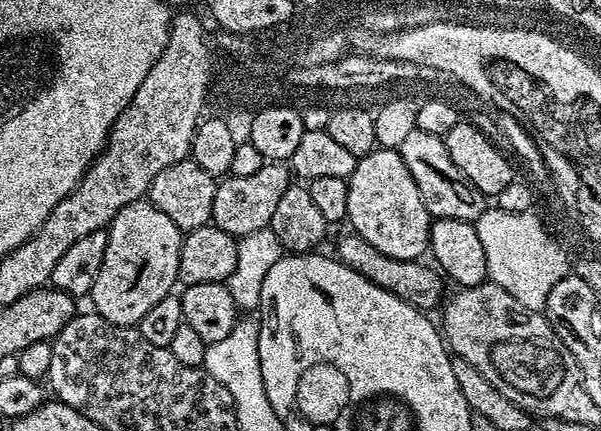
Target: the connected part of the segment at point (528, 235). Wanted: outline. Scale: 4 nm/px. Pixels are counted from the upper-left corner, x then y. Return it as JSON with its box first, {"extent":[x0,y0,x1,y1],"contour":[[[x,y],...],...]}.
{"extent":[475,206,570,312],"contour":[[[492,206],[475,220],[482,250],[486,250],[488,280],[502,286],[522,306],[535,312],[541,311],[554,286],[564,276],[569,275],[570,265],[566,254],[550,235],[549,229],[540,225],[540,220],[532,212],[510,214]]]}

